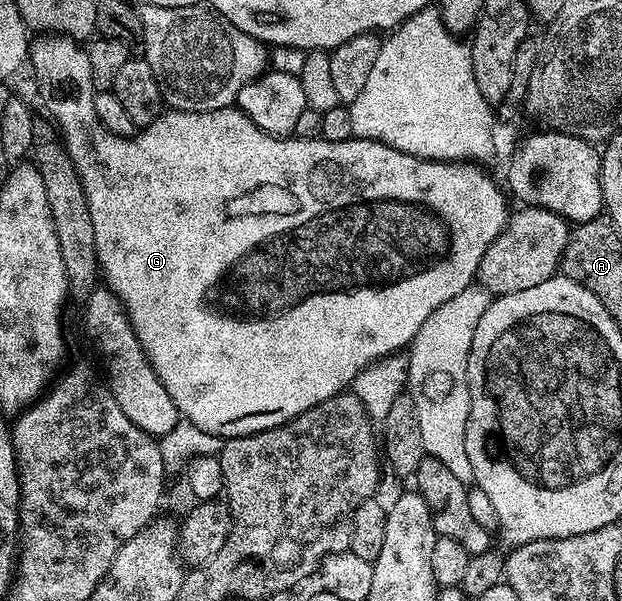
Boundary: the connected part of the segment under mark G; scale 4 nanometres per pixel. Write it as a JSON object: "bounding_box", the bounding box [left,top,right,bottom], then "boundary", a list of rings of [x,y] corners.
{"bounding_box":[27,34,511,438],"boundary":[[[41,34],[30,43],[27,60],[30,65],[33,63],[33,72],[37,75],[37,84],[41,87],[41,96],[45,99],[46,106],[49,107],[50,114],[48,113],[48,115],[51,117],[52,123],[60,130],[65,148],[69,151],[69,157],[73,159],[79,178],[83,182],[83,190],[87,194],[87,206],[91,210],[91,222],[95,222],[95,250],[97,251],[97,262],[100,271],[103,273],[104,283],[121,299],[121,304],[129,316],[131,326],[135,330],[135,334],[139,338],[139,342],[143,346],[143,350],[147,354],[153,369],[159,374],[163,386],[167,386],[167,394],[171,394],[178,413],[188,423],[199,426],[199,430],[203,430],[207,434],[215,434],[222,438],[246,436],[247,434],[255,434],[268,428],[274,428],[280,424],[286,424],[291,418],[303,414],[303,410],[307,410],[311,406],[319,406],[319,402],[327,402],[327,398],[337,396],[339,393],[346,391],[352,385],[353,379],[375,361],[382,360],[384,356],[392,356],[408,349],[415,338],[415,334],[419,334],[419,326],[423,326],[423,322],[427,322],[427,317],[431,314],[431,310],[439,310],[439,306],[443,302],[470,291],[469,283],[474,283],[477,280],[479,262],[483,262],[483,254],[487,254],[487,246],[491,246],[491,242],[495,242],[495,238],[499,238],[499,234],[505,228],[505,225],[509,223],[511,207],[509,208],[508,202],[505,201],[506,193],[503,188],[503,193],[501,193],[500,186],[481,169],[484,167],[480,163],[424,160],[421,156],[412,156],[403,150],[395,150],[379,140],[358,140],[354,138],[343,142],[327,142],[320,138],[316,140],[299,140],[284,136],[272,136],[263,130],[259,130],[259,126],[255,126],[255,122],[251,122],[251,118],[247,118],[247,114],[243,114],[241,109],[236,106],[211,110],[210,112],[165,110],[162,111],[161,115],[156,116],[151,123],[144,125],[140,129],[141,136],[140,132],[130,137],[116,136],[114,132],[109,132],[105,129],[103,122],[99,122],[99,114],[95,114],[95,91],[92,86],[91,62],[88,61],[86,49],[84,47],[80,48],[77,44],[80,43],[72,36]]]}

